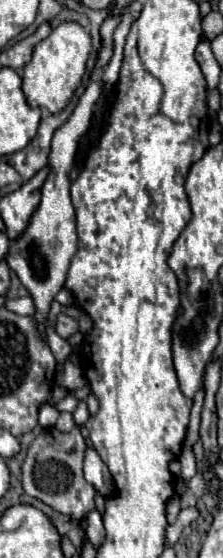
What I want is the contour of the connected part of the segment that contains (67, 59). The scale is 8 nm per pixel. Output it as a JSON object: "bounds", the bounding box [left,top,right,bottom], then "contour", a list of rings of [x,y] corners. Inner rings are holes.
{"bounds":[23,24,91,114],"contour":[[[59,24],[45,40],[35,46],[33,58],[23,70],[23,92],[27,104],[31,108],[43,108],[49,114],[59,114],[71,102],[75,90],[83,80],[91,48],[91,36],[79,24]]]}

